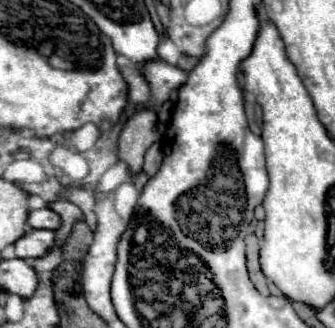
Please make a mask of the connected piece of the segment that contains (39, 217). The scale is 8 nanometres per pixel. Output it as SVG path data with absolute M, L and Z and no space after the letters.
M48 207L28 211L28 219L26 221L34 229L58 229L60 227L60 217Z

